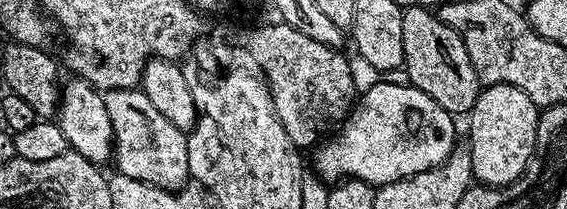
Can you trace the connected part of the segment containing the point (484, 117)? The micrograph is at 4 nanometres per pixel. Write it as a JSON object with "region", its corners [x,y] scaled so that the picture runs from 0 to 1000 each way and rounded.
{"region":[[[857,407],[838,474],[824,545],[834,842],[857,895],[889,895],[908,876],[933,794],[933,766],[949,727],[951,641],[947,569],[951,507],[915,416],[899,407]]]}

